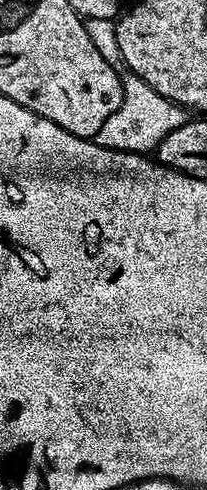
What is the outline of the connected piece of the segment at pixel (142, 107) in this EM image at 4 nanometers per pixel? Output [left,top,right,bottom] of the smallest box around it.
[85,20,187,153]

